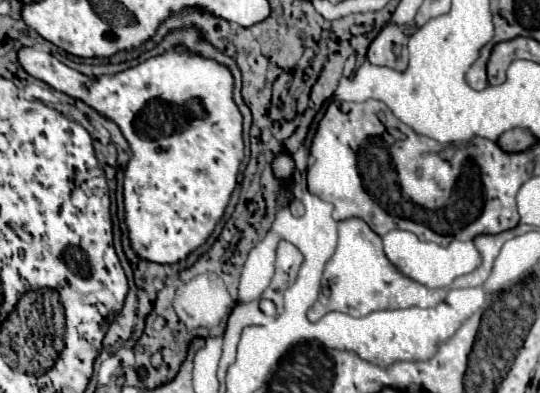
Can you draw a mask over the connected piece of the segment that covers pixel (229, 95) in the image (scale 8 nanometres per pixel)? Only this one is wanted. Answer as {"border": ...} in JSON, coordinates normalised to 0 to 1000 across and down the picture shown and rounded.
{"border":[[[326,115],[293,145],[278,145],[226,186],[189,191],[178,201],[130,176],[100,140],[67,130],[63,120],[37,125],[37,165],[48,186],[89,211],[96,226],[137,252],[152,252],[226,328],[248,389],[230,440],[230,527],[241,618],[256,654],[289,669],[337,664],[385,608],[415,547],[452,405],[448,288],[433,262],[433,196],[419,165],[374,145],[370,135],[356,135],[337,115]]]}

